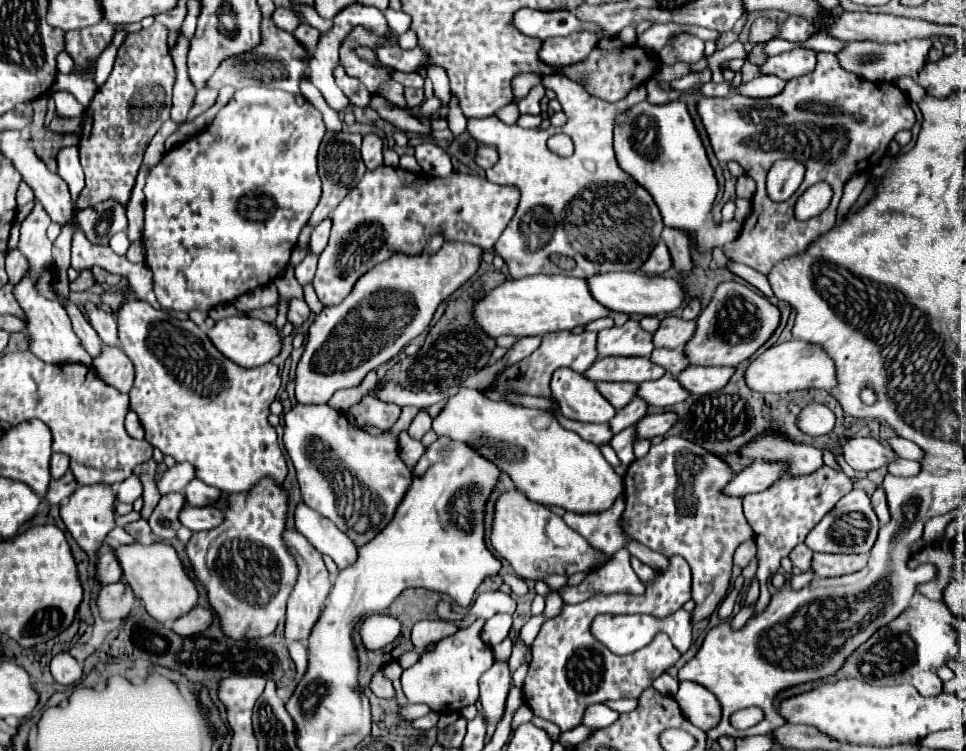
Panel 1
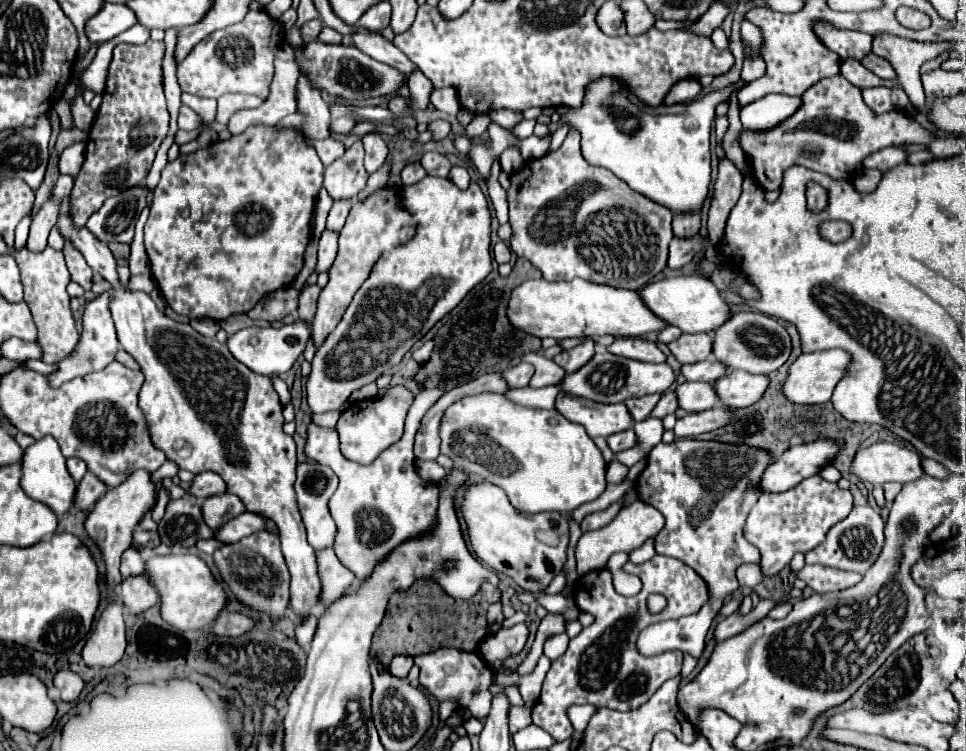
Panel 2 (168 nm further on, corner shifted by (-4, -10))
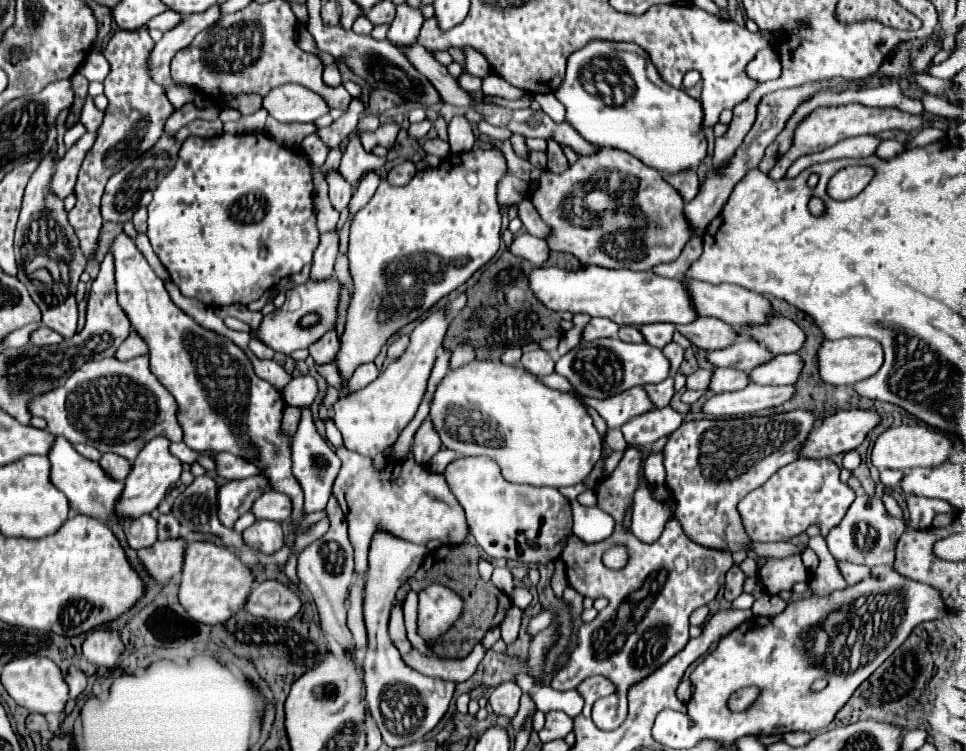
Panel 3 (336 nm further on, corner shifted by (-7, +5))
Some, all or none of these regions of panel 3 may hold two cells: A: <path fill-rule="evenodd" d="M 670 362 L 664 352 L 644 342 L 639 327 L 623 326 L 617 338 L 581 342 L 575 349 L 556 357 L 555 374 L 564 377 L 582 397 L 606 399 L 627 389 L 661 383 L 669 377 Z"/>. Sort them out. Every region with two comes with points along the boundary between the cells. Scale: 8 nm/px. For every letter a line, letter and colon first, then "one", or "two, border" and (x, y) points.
A: two, border (617, 338), (619, 337), (627, 342), (643, 342)

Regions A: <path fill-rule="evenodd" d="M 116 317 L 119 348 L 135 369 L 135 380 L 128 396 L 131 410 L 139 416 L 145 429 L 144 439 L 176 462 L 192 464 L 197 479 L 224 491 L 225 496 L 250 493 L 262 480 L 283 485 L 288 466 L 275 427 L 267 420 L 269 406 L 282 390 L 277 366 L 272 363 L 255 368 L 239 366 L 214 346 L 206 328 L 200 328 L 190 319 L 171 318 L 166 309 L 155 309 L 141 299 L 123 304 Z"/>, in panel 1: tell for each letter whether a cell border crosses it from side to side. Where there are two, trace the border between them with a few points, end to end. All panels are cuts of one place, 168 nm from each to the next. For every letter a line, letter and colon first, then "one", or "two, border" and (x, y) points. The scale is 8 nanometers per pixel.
A: one

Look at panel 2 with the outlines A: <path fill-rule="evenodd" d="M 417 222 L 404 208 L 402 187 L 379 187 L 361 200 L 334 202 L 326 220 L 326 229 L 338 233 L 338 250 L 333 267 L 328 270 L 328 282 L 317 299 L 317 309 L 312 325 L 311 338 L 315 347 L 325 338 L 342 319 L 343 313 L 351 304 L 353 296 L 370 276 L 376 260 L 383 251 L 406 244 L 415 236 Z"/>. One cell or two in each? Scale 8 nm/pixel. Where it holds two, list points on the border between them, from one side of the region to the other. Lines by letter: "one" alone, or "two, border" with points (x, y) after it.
A: two, border (352, 201), (346, 217), (340, 233)

